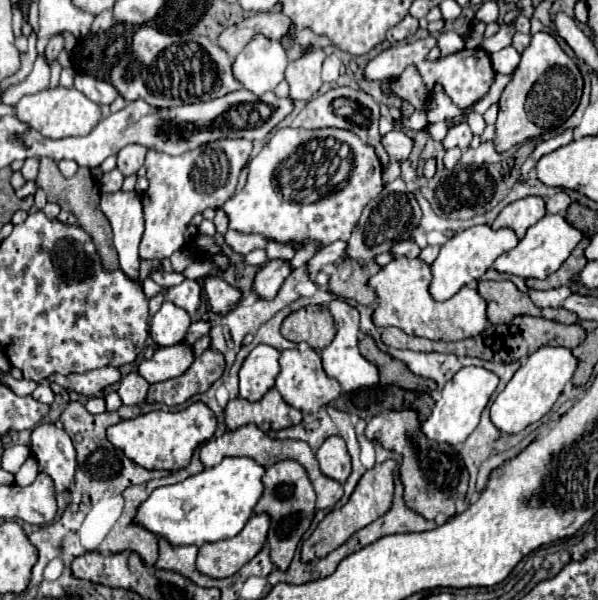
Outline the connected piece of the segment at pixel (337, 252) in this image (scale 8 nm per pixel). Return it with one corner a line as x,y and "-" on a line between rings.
342,240
324,246
324,248
308,262
308,272
310,272
310,276
314,278
314,276
320,272
320,268
326,266
326,264
336,264
336,266
342,264
342,262
344,262
344,248
346,248
346,246
348,246
348,244
342,242

